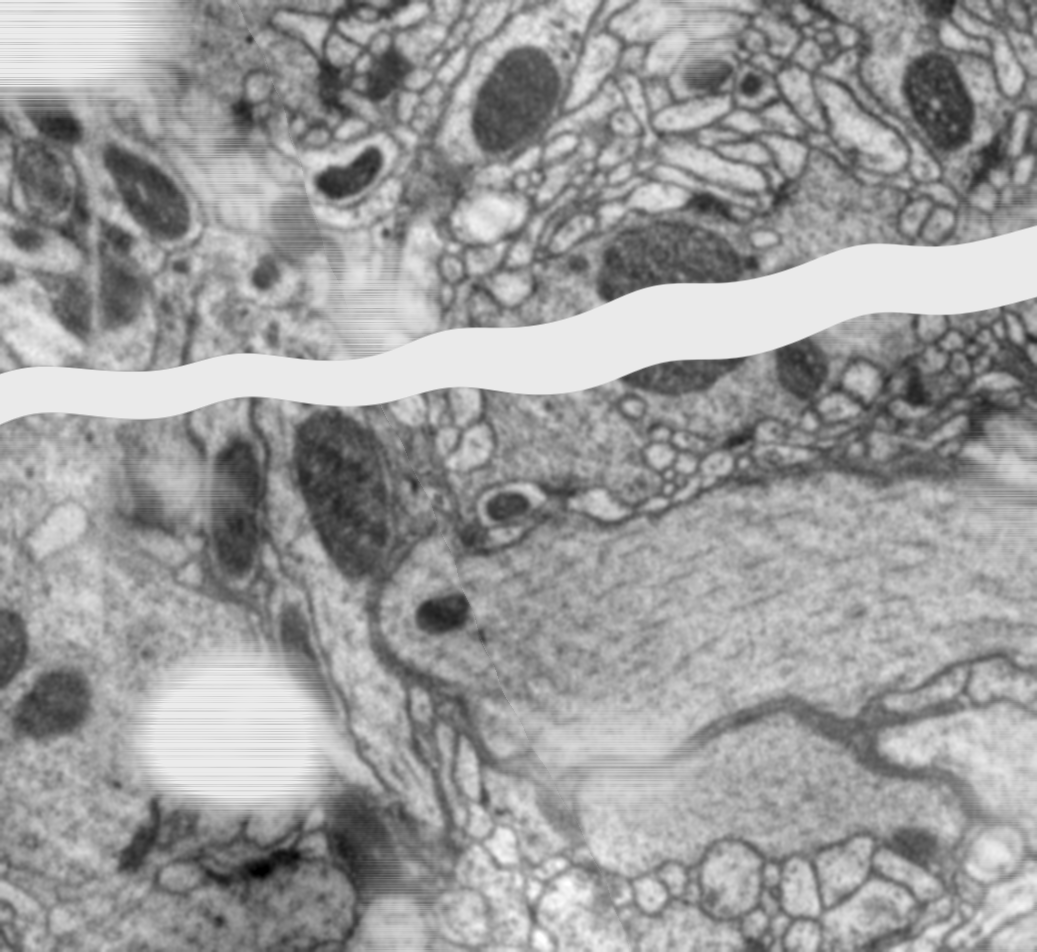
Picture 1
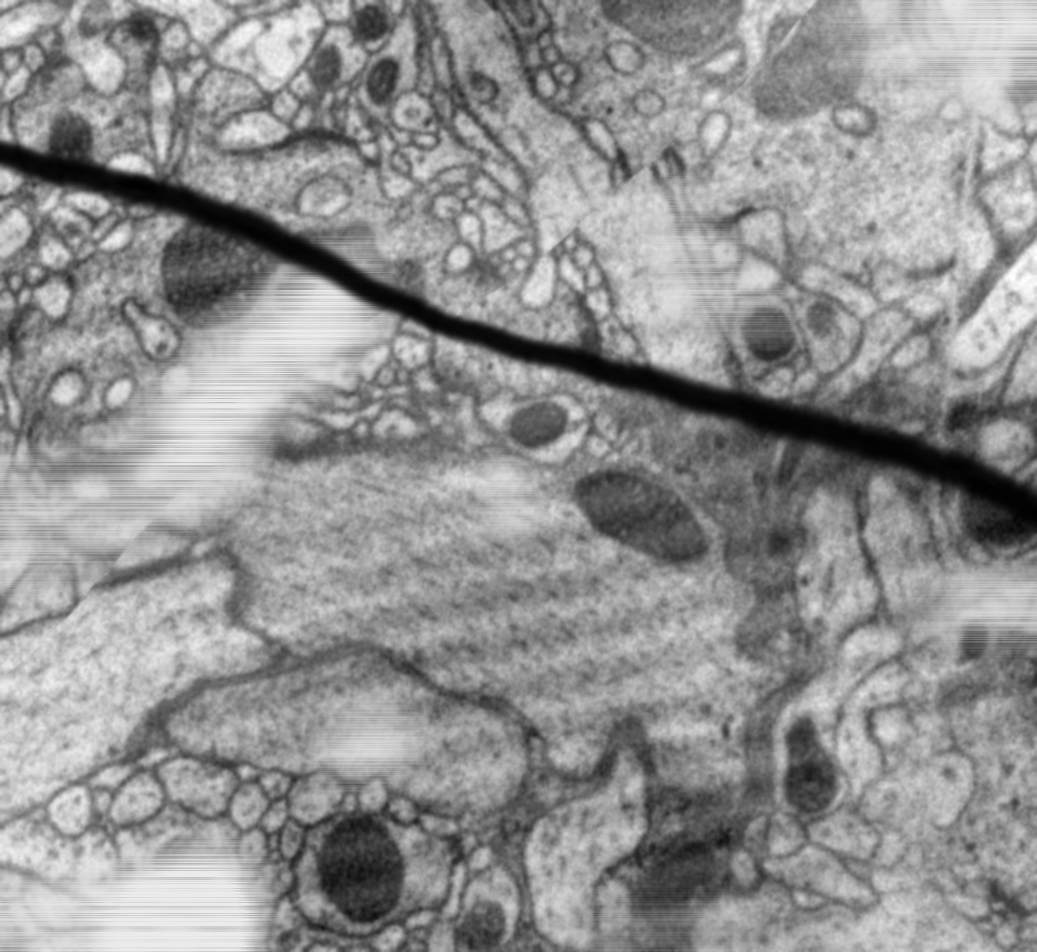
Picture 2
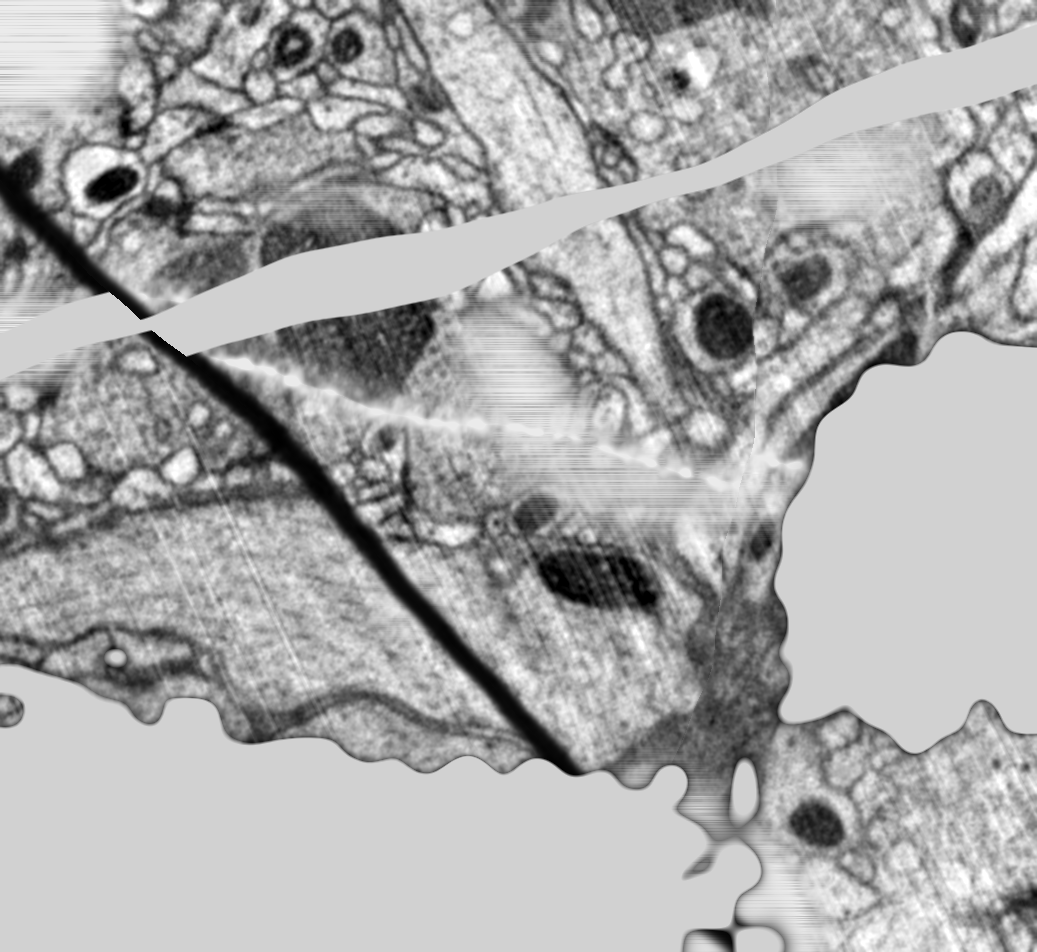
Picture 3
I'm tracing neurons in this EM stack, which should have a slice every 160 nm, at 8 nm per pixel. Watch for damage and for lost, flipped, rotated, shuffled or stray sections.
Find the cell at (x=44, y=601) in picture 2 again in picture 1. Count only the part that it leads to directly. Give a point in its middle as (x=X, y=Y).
(x=994, y=679)

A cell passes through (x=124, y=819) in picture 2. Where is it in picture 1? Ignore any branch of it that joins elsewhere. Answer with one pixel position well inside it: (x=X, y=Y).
(x=887, y=864)

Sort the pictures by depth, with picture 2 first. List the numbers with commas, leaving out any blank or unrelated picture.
2, 3, 1

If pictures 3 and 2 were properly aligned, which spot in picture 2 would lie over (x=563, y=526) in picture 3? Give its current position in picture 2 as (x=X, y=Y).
(x=583, y=438)

